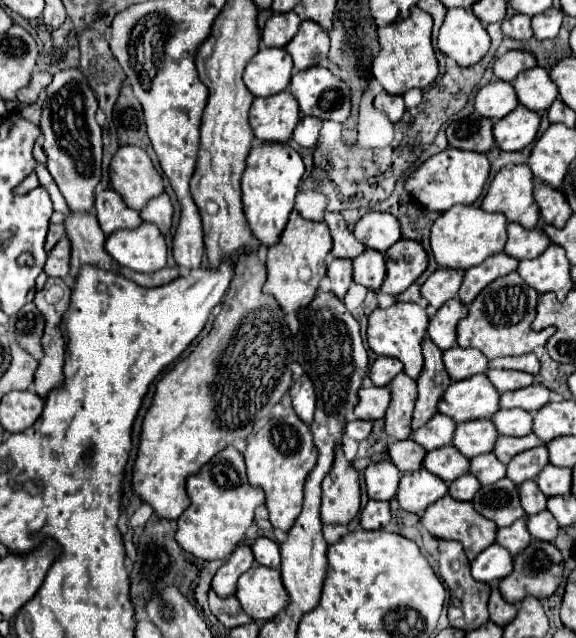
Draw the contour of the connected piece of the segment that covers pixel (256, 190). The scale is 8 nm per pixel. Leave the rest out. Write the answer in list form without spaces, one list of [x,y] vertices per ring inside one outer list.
[[[259,144],[251,148],[247,156],[247,168],[243,172],[241,186],[245,188],[243,194],[243,206],[245,206],[245,216],[249,220],[251,232],[259,238],[263,246],[277,244],[287,218],[295,206],[295,194],[299,188],[299,182],[305,174],[305,164],[295,148],[289,144]]]

